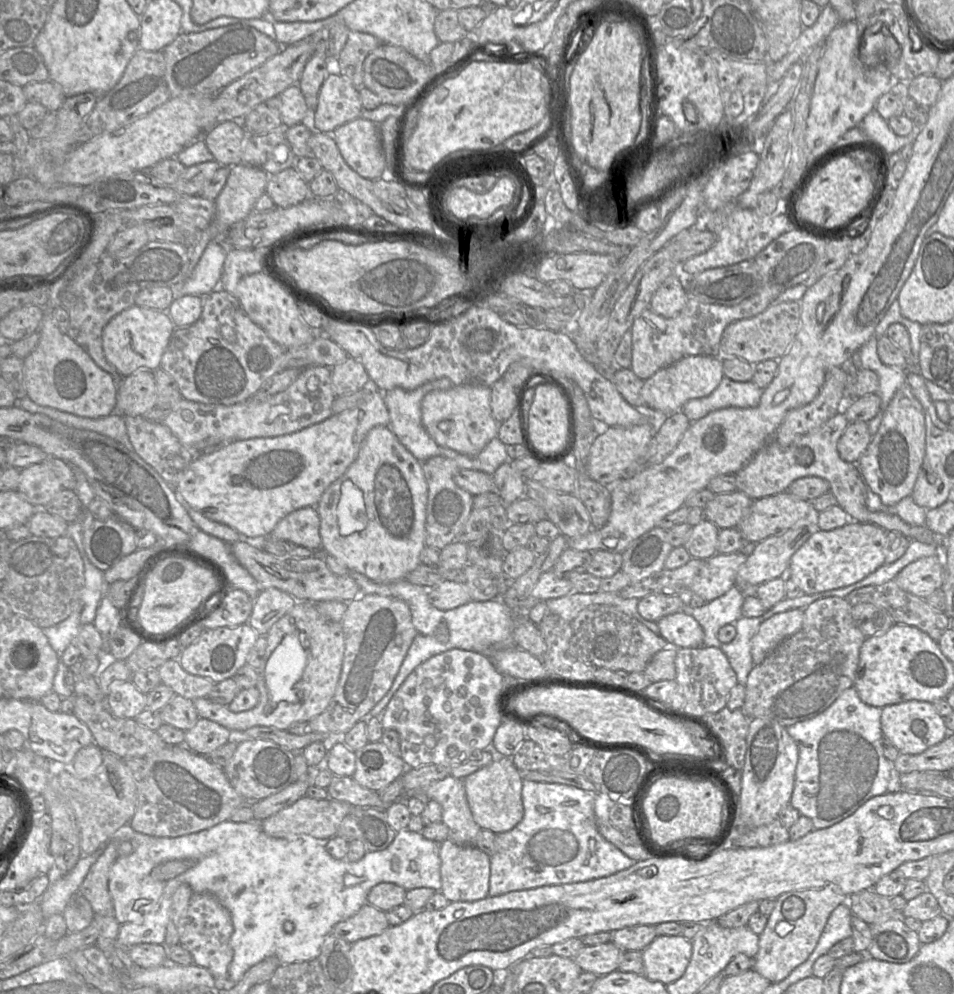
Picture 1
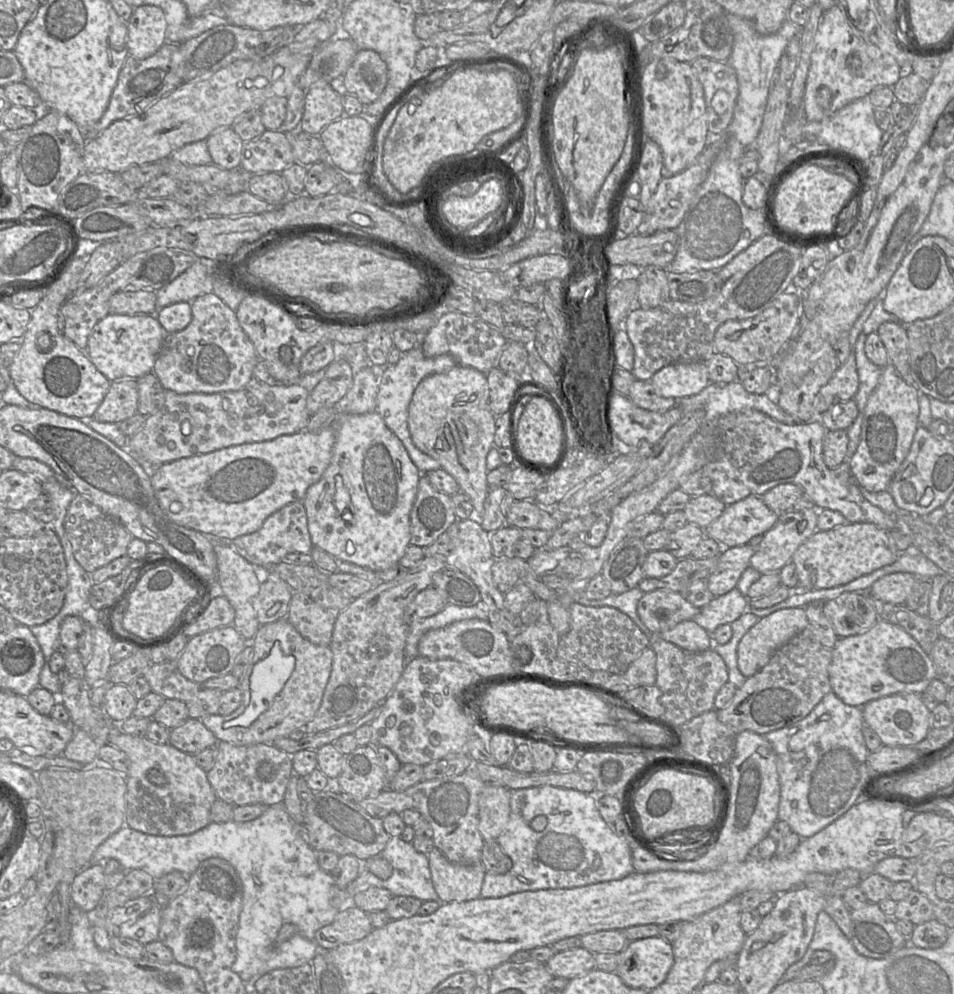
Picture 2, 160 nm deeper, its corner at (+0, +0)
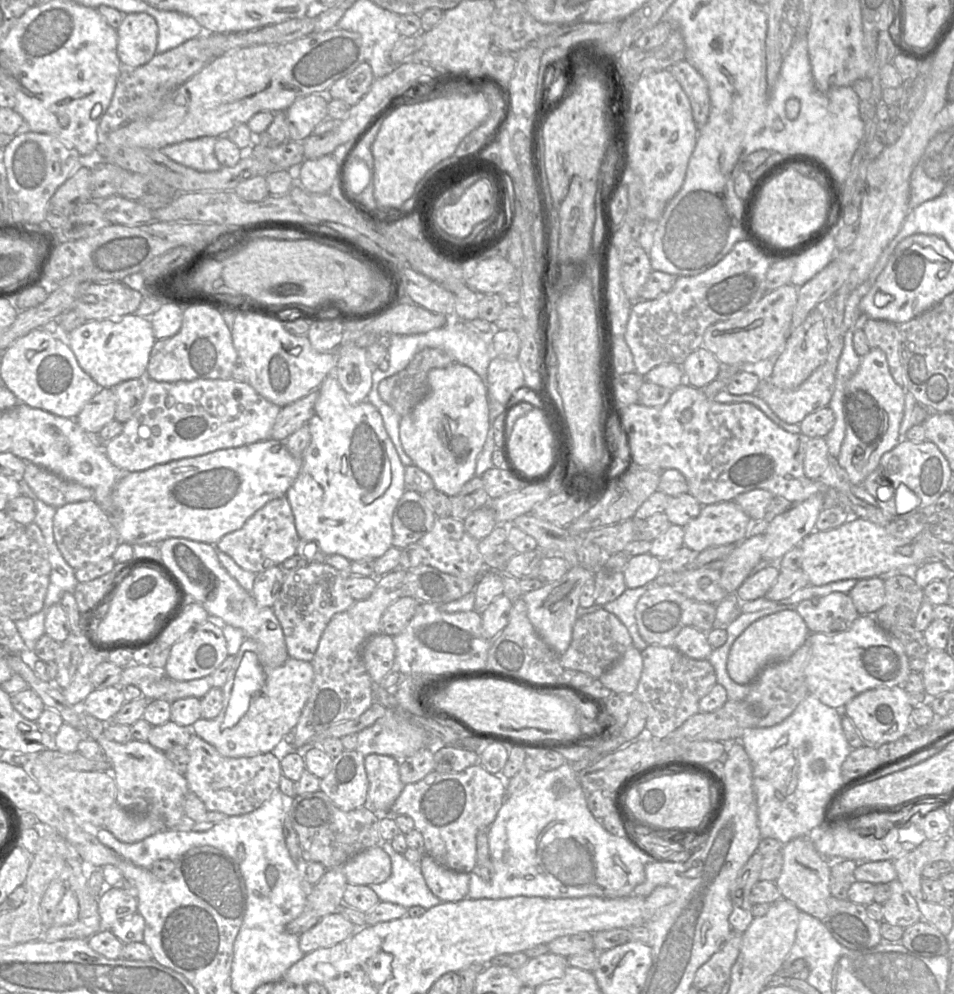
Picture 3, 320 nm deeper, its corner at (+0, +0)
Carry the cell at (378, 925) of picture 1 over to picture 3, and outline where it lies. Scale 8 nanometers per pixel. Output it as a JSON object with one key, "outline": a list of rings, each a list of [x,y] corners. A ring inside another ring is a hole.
{"outline":[[[341,913],[329,914],[299,936],[299,948],[304,954],[308,954],[320,948],[334,946],[350,938],[358,928],[361,927],[356,927]]]}

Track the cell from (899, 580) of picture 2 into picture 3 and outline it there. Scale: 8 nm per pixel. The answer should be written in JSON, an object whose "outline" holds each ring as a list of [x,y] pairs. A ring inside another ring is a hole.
{"outline":[[[879,577],[858,580],[848,595],[861,616],[873,616],[884,605],[884,580]]]}

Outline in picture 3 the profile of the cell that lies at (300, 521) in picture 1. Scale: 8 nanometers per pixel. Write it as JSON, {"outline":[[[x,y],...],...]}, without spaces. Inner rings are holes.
{"outline":[[[284,496],[269,501],[255,512],[242,528],[223,536],[216,548],[230,556],[242,569],[257,574],[280,566],[285,560],[296,555],[299,540],[291,506]]]}

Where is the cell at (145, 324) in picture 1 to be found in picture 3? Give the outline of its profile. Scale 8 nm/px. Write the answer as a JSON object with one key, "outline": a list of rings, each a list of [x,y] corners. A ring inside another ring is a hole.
{"outline":[[[136,314],[86,321],[68,335],[68,345],[79,365],[101,388],[144,378],[155,342],[151,322]]]}

